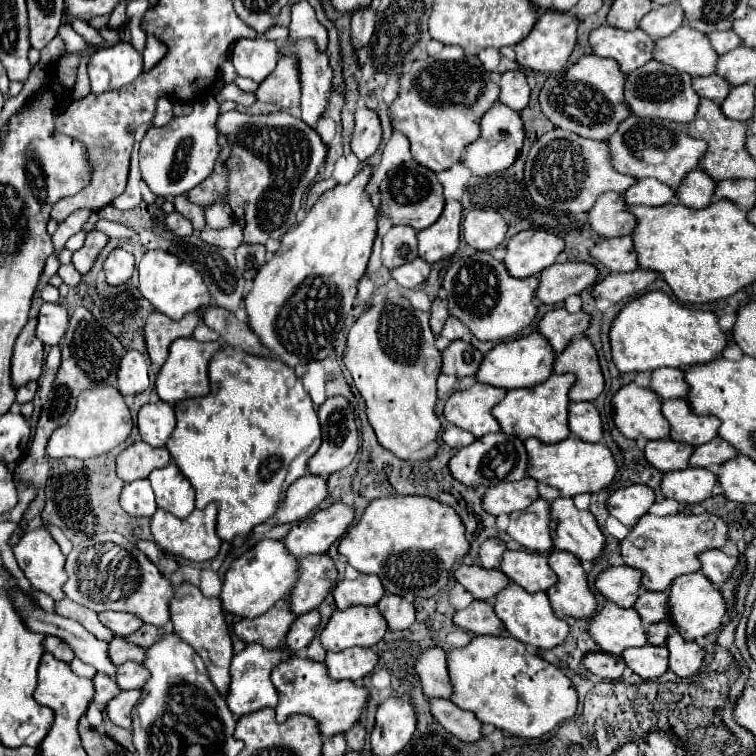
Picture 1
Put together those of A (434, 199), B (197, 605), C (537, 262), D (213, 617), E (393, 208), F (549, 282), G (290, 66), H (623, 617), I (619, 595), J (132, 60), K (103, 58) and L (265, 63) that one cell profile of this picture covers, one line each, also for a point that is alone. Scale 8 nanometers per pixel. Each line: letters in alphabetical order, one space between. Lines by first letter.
A E
B D
C
F
G
H
I
J K
L

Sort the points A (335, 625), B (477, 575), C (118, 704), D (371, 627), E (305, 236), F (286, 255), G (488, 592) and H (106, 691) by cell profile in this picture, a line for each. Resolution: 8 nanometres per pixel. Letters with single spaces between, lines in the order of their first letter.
A D
B G
C
E F
H

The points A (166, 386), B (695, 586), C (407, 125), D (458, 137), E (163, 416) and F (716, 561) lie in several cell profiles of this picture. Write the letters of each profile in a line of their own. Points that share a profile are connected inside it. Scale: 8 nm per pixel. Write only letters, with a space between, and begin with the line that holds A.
A
B
C D
E
F

